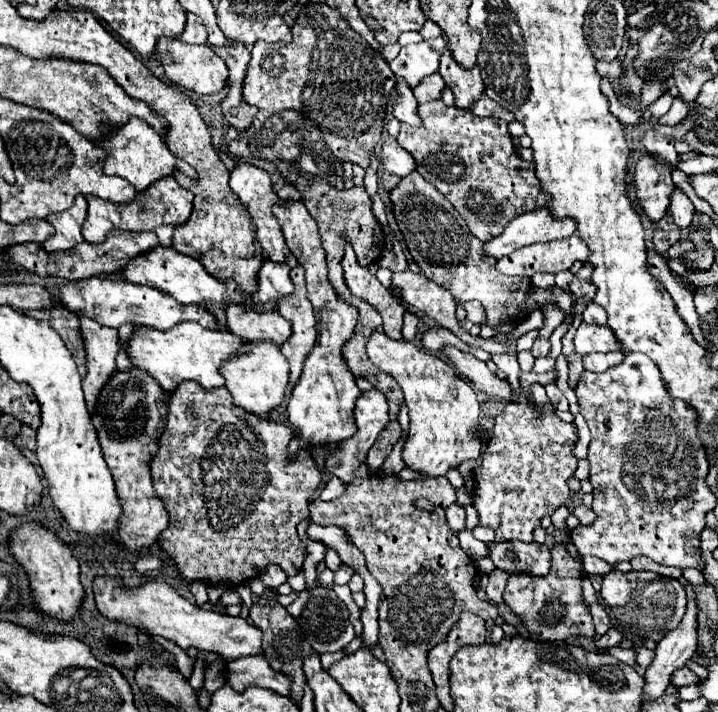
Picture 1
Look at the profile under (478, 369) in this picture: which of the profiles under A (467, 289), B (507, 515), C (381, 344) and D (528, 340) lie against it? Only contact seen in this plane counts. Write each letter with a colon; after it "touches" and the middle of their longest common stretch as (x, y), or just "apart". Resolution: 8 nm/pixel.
A: apart
B: touches (515, 401)
C: touches (459, 373)
D: apart

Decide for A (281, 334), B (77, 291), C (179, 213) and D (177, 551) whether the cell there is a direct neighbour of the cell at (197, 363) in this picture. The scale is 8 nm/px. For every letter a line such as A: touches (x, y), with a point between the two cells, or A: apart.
A: touches (239, 335)
B: touches (177, 324)
C: apart
D: touches (199, 384)

